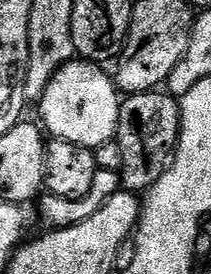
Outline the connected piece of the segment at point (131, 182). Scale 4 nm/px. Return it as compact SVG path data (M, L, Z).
M165 91L131 93L119 104L116 140L120 147L120 185L125 192L145 194L174 160L182 111L177 97Z

